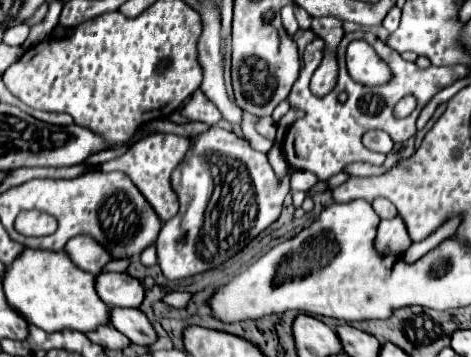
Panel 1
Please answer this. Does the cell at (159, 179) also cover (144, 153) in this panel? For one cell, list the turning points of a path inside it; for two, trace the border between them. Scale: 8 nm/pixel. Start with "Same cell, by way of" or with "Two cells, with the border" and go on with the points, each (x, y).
Same cell, by way of (145, 177)

